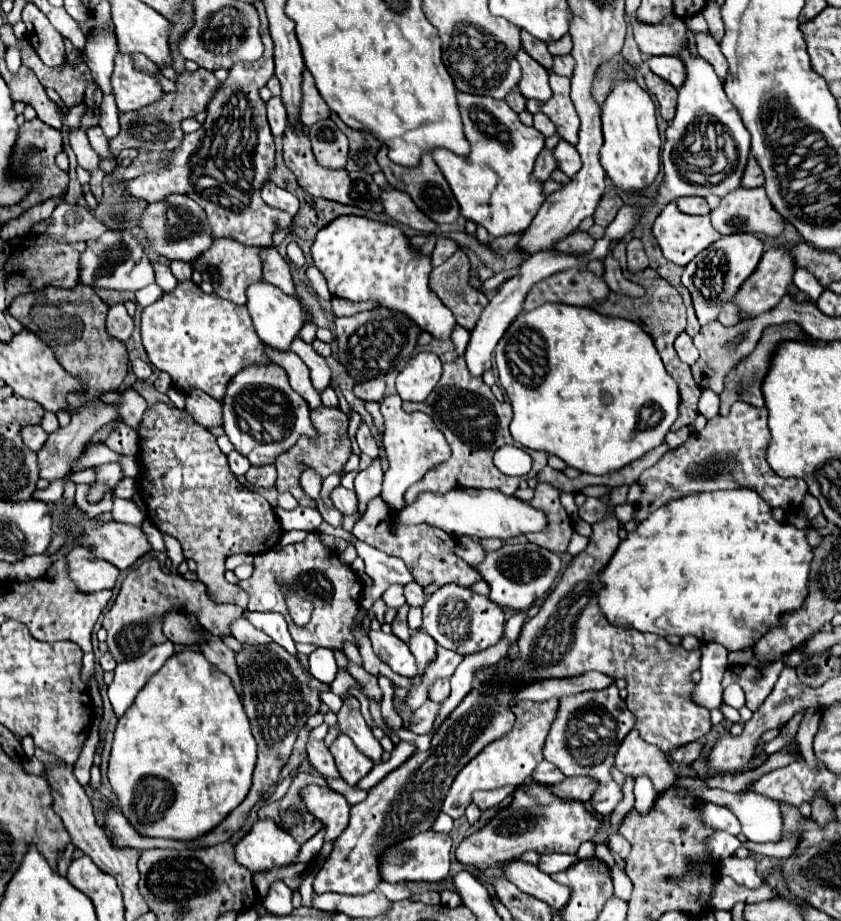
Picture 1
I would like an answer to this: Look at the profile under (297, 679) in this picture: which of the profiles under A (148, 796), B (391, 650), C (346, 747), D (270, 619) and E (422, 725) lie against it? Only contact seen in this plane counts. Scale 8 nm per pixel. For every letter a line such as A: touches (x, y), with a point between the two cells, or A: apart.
A: touches (252, 772)
B: apart
C: apart
D: touches (285, 649)
E: apart

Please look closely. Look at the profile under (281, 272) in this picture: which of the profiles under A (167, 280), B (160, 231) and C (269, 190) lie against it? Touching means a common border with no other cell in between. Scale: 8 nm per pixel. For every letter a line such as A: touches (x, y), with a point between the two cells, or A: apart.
A: apart
B: apart
C: apart

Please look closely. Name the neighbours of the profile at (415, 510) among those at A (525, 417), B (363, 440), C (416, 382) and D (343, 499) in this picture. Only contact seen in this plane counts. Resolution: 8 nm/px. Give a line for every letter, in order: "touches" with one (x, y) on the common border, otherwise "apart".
A: apart
B: apart
C: apart
D: apart

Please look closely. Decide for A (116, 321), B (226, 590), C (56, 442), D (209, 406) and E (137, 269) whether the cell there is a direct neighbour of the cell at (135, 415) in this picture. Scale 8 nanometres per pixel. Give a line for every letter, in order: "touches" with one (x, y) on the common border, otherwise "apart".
A: apart
B: touches (142, 418)
C: touches (117, 409)
D: apart
E: apart

